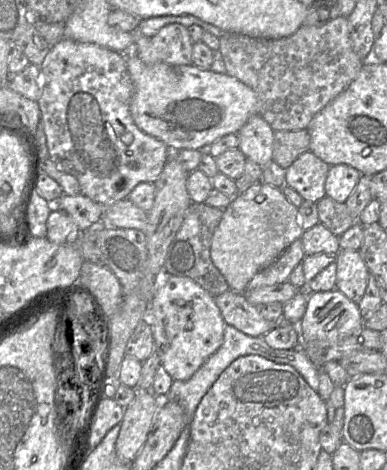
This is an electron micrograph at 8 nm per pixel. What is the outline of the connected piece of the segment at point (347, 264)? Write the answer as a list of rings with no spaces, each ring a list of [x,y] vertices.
[[[344,249],[336,255],[336,289],[359,303],[369,278],[369,271],[359,250]]]

